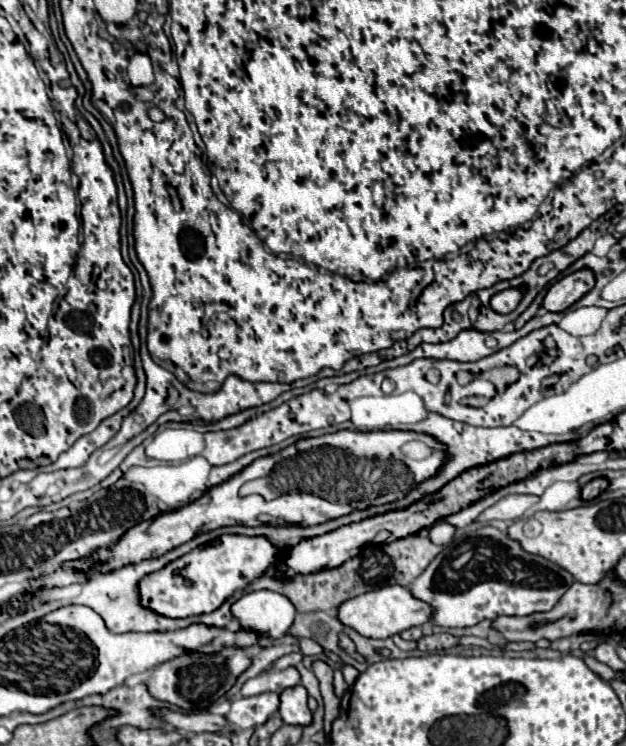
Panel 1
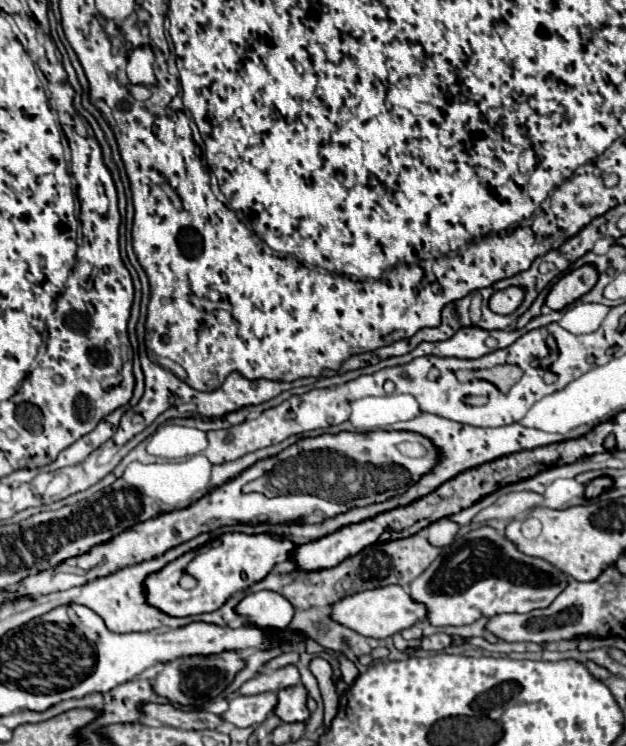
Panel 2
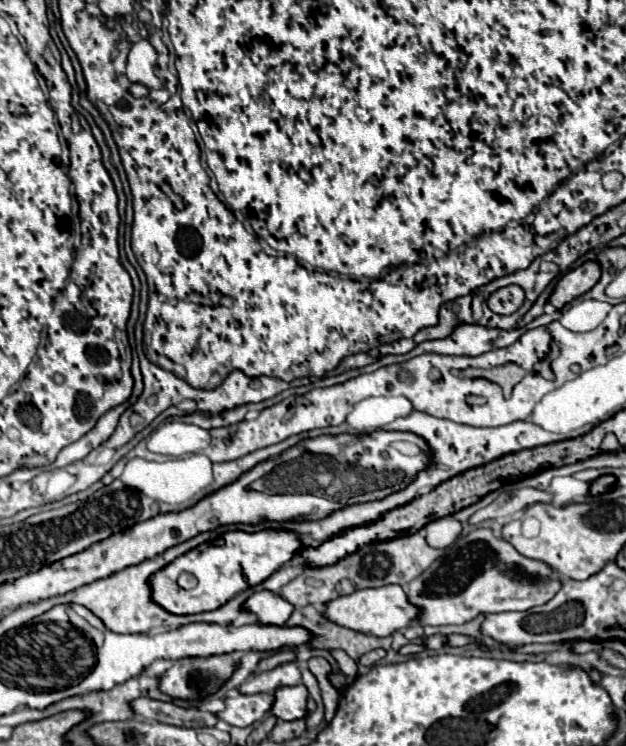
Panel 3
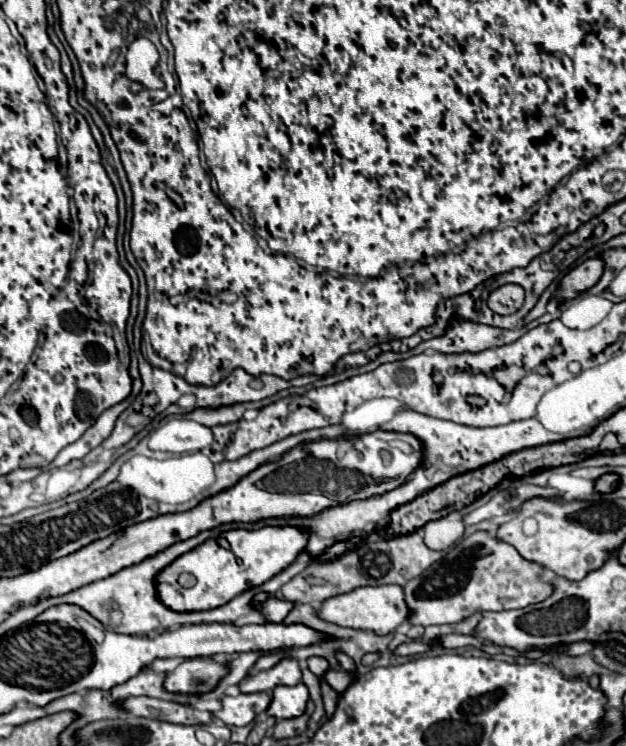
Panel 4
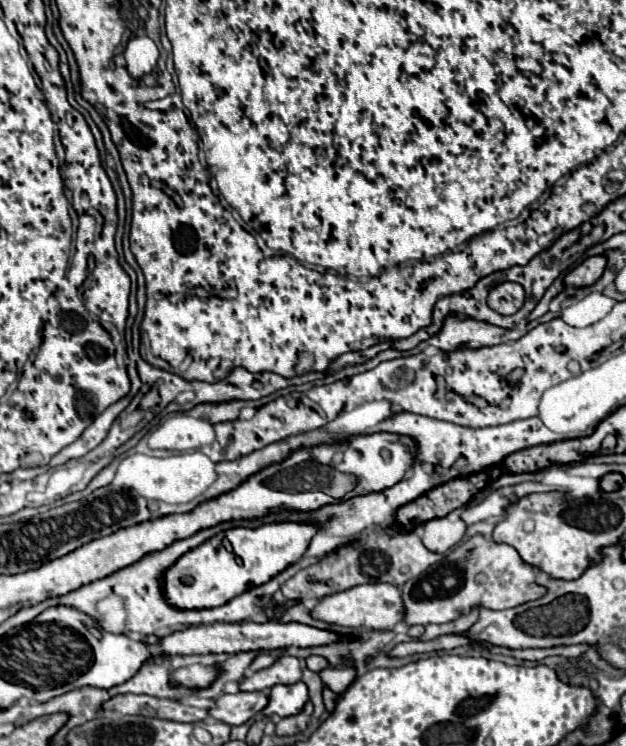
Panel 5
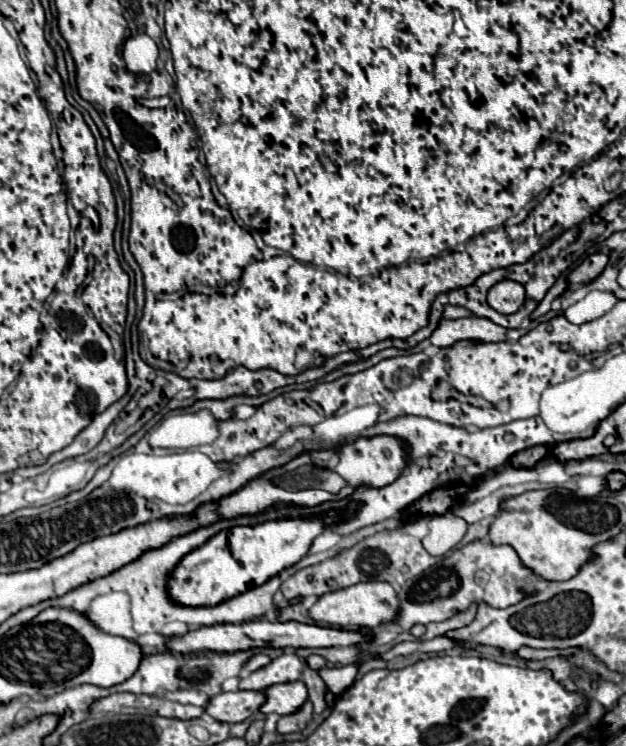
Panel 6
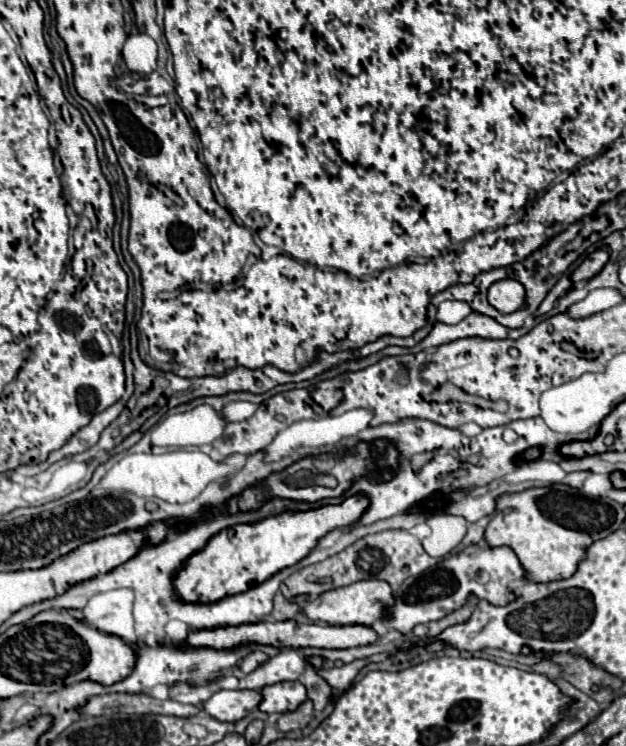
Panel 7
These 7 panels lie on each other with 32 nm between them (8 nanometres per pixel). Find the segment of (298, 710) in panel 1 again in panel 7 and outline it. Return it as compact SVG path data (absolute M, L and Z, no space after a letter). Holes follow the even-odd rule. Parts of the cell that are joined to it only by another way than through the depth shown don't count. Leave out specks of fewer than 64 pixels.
M280 682L280 684L270 684L260 690L262 702L258 708L262 712L288 712L292 708L298 708L306 700L306 688L300 682Z

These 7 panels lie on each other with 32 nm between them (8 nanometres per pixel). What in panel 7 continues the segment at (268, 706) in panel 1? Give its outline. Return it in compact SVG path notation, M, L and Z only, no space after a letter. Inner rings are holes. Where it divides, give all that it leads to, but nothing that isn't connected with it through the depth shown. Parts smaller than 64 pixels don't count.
M218 690L210 700L202 704L204 712L222 722L238 722L256 710L260 704L260 692L256 690Z

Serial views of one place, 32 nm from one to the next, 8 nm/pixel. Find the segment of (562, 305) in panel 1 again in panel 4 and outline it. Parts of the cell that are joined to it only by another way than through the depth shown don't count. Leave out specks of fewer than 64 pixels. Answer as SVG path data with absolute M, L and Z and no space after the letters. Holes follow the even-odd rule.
M588 258L582 264L578 264L576 268L572 268L560 282L558 294L564 300L572 300L576 298L580 292L590 290L602 276L604 272L604 260L602 258Z

